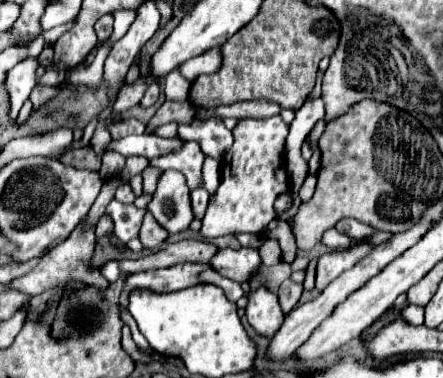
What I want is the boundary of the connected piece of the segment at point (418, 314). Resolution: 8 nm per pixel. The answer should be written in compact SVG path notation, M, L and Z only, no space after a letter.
M411 304L402 310L404 319L412 325L422 325L424 323L424 308Z

